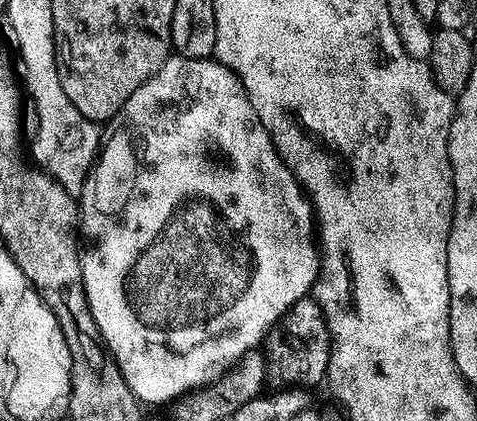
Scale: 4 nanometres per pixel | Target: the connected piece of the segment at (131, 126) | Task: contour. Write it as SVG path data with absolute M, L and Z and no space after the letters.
M192 60L180 65L184 66L174 67L172 75L164 82L164 98L168 101L164 106L164 127L160 130L161 79L155 77L143 82L116 115L111 127L112 135L103 139L94 168L89 170L78 194L82 238L85 243L88 241L88 252L86 248L82 261L89 311L96 321L100 337L120 367L123 385L132 389L133 396L144 402L168 402L179 394L184 396L215 383L224 369L227 371L241 361L246 351L263 343L268 331L279 323L281 316L294 303L309 297L320 275L320 255L314 241L311 203L290 167L280 158L262 120L258 120L258 112L254 112L254 104L250 104L240 77L230 67L215 60Z

